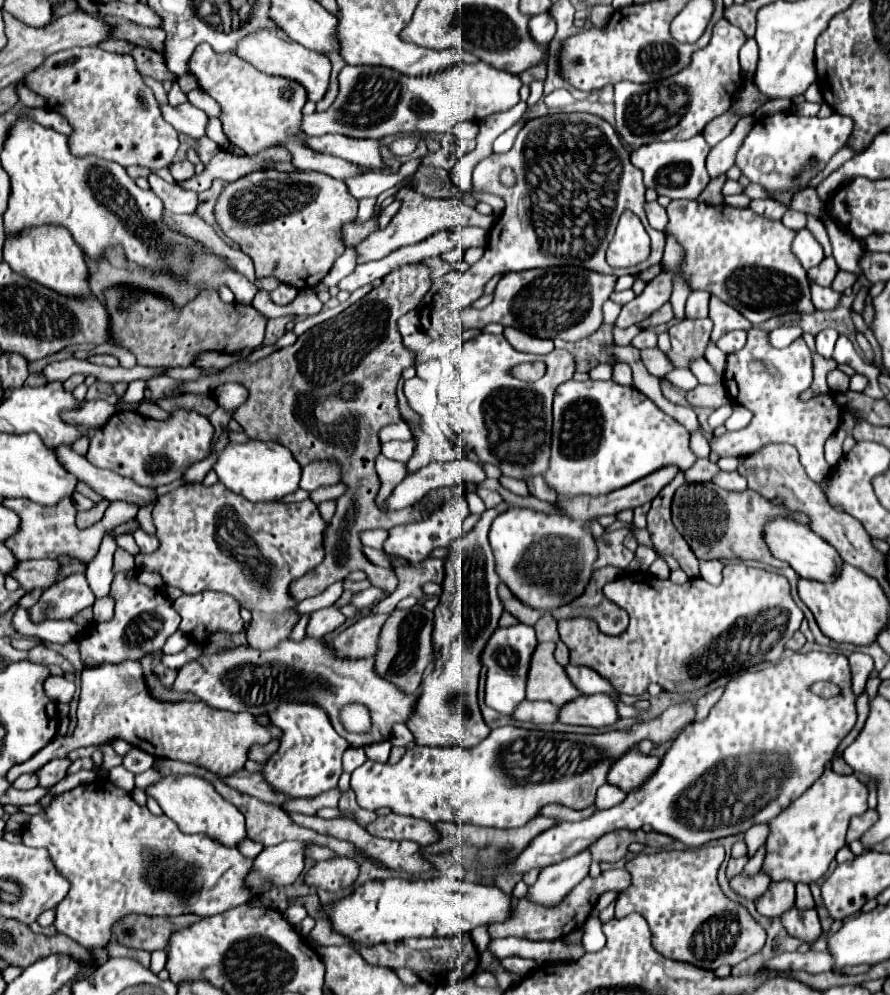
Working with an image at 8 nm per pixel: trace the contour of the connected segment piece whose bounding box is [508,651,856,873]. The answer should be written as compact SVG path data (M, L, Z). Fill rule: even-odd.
M810 651L806 655L794 653L792 657L786 657L768 669L742 673L726 685L724 695L710 709L704 721L690 723L672 741L670 749L662 757L660 767L640 791L628 793L622 805L596 811L590 819L578 823L558 823L556 827L540 833L508 869L520 873L526 873L534 867L542 869L588 849L600 835L608 831L636 831L642 825L650 825L654 831L670 835L676 841L682 841L686 847L700 847L720 837L744 833L752 825L772 821L772 817L800 797L824 773L840 741L852 731L854 725L856 705L852 693L852 675L844 655L828 655L818 651ZM816 681L832 681L840 687L840 693L836 697L822 699L810 691L810 685Z

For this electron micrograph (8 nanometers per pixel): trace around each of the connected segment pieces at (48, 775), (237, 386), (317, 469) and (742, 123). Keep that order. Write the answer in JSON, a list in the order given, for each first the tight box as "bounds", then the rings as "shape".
[{"bounds":[38,757,72,787],"shape":[[[64,757],[64,759],[52,759],[50,763],[46,763],[46,765],[38,771],[40,785],[42,785],[42,787],[52,787],[54,783],[58,783],[58,781],[66,775],[66,771],[68,771],[70,765],[72,765],[72,761],[70,761],[68,757]]]},{"bounds":[214,383,248,411],"shape":[[[224,383],[214,391],[214,401],[228,411],[238,409],[238,405],[246,401],[246,397],[248,397],[248,389],[242,383]]]},{"bounds":[300,461,340,491],"shape":[[[314,461],[312,465],[302,467],[300,477],[300,489],[314,491],[320,485],[334,485],[340,481],[340,465],[338,463],[326,463],[326,461]]]},{"bounds":[706,115,754,177],"shape":[[[748,115],[748,117],[742,117],[738,121],[738,125],[734,127],[734,131],[724,139],[720,141],[716,147],[712,147],[708,159],[706,159],[706,167],[708,167],[708,173],[710,177],[716,177],[716,175],[722,175],[726,173],[734,161],[736,161],[736,153],[740,149],[740,145],[744,143],[746,135],[750,133],[750,129],[754,127],[754,117]]]}]

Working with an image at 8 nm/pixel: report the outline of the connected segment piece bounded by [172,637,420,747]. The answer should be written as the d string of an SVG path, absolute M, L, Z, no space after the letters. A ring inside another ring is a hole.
M306 637L302 643L288 639L272 651L258 651L246 645L240 649L226 649L216 655L204 653L178 671L172 689L192 693L214 709L248 711L252 715L270 713L284 701L316 701L328 711L336 732L352 747L366 747L390 739L392 727L396 723L406 723L412 717L420 697L418 693L406 695L390 681L380 679L374 671L374 659L366 657L360 661L340 661L332 653L330 645L312 637ZM348 703L360 703L368 707L372 715L372 729L368 733L350 733L344 729L339 714Z

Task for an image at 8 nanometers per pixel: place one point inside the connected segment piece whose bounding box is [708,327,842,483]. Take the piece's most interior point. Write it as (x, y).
(766, 380)

